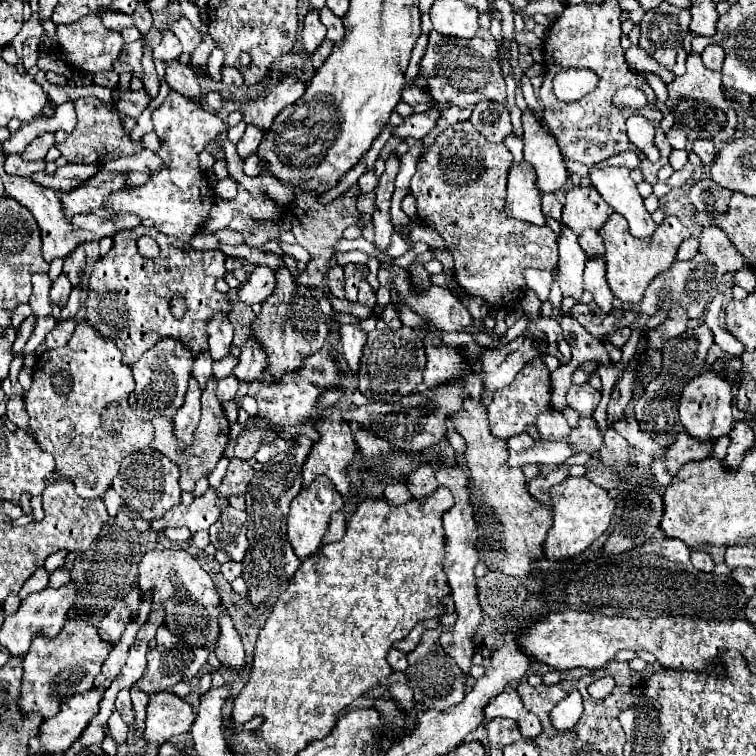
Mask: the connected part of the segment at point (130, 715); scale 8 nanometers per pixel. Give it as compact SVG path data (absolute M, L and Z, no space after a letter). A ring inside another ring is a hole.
M122 690L116 698L116 710L120 712L122 720L126 724L134 722L134 710L132 710L132 700L130 700L130 690Z

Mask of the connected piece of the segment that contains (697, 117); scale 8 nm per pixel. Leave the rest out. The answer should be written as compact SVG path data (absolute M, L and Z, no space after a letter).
M690 54L686 58L686 74L676 78L672 84L668 84L666 108L674 114L676 126L684 130L690 142L702 138L702 140L712 140L714 144L720 146L732 140L738 126L734 104L722 90L722 74L708 70L702 64L700 54Z

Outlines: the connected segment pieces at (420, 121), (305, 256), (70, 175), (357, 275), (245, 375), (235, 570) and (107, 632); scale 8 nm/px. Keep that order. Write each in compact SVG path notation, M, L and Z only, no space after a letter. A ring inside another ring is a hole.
M434 110L434 116L432 116L432 112L410 114L410 116L404 118L404 122L402 122L400 126L396 126L396 128L392 130L392 136L394 136L394 138L400 138L400 140L404 140L404 138L408 138L408 136L412 136L412 138L416 138L416 140L418 140L418 138L424 138L424 136L434 128L438 116L440 116L440 110Z
M281 242L280 246L286 255L294 257L297 261L307 263L310 259L308 251L299 244L289 245Z
M66 164L62 168L58 168L54 172L54 176L40 172L40 174L32 174L30 178L40 184L46 186L50 190L72 190L72 186L78 186L80 182L84 182L84 178L92 178L92 174L96 174L96 166L94 164Z
M346 266L344 268L344 292L346 292L346 300L348 302L356 302L356 294L358 294L358 284L360 278L366 278L366 268L360 270L360 266Z
M248 340L242 348L240 362L232 370L232 374L238 382L254 382L262 378L262 370L264 370L264 352L260 352L256 342Z
M226 562L220 566L220 572L222 576L228 580L228 582L234 582L240 574L242 574L242 564L236 564L236 562Z
M124 600L116 602L116 606L100 620L98 624L98 634L104 642L110 642L110 644L118 644L124 630L126 630L126 624L130 620L130 614L128 614L128 608L124 606Z

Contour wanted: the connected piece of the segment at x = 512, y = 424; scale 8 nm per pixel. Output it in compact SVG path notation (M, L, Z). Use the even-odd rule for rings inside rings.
M534 358L528 366L524 366L514 382L494 394L492 404L488 406L490 430L500 438L510 438L520 432L526 432L526 426L536 422L536 414L550 408L550 372L540 358Z

